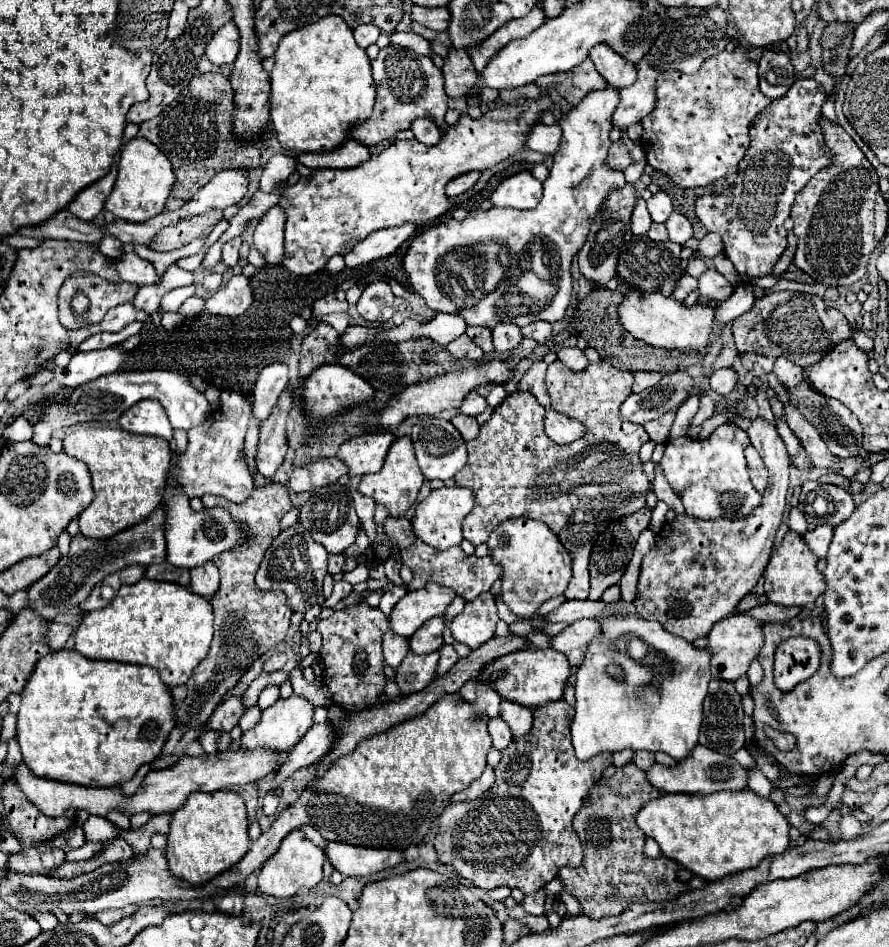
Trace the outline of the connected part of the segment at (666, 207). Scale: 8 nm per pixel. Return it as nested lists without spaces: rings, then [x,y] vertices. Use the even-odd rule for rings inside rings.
[[[659,191],[655,195],[651,195],[647,199],[647,209],[651,213],[651,219],[657,221],[657,223],[665,223],[669,219],[669,215],[673,213],[673,205],[671,205],[671,199],[667,193]]]

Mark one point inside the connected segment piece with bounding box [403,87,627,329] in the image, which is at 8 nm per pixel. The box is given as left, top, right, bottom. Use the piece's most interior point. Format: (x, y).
(579, 182)

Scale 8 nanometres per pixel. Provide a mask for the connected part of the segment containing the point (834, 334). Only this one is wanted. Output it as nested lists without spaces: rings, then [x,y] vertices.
[[[793,291],[769,293],[757,299],[751,311],[733,321],[733,335],[739,353],[751,351],[773,359],[785,357],[799,367],[815,365],[825,353],[829,353],[829,349],[833,349],[833,345],[851,339],[853,331],[855,329],[849,321],[837,309],[827,307],[821,297]]]

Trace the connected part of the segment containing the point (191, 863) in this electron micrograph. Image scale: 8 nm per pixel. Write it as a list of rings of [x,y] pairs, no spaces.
[[[233,791],[191,793],[187,803],[171,815],[171,831],[167,835],[167,865],[173,877],[201,885],[233,867],[249,851],[247,813],[243,799]]]

